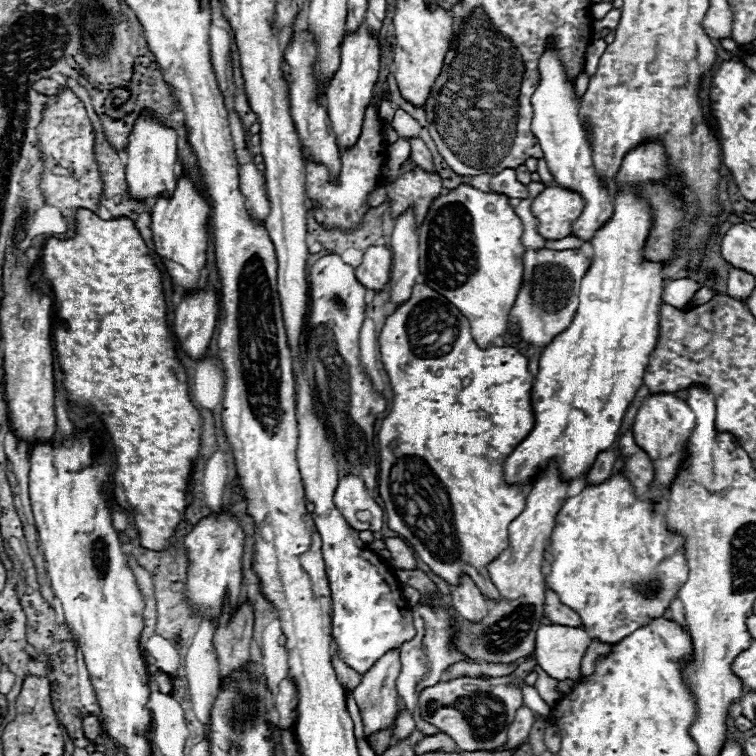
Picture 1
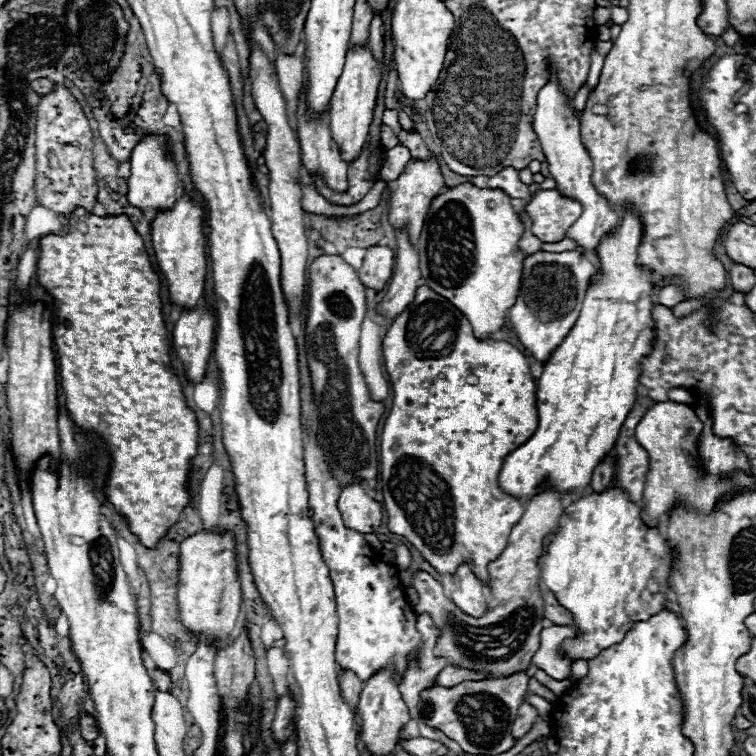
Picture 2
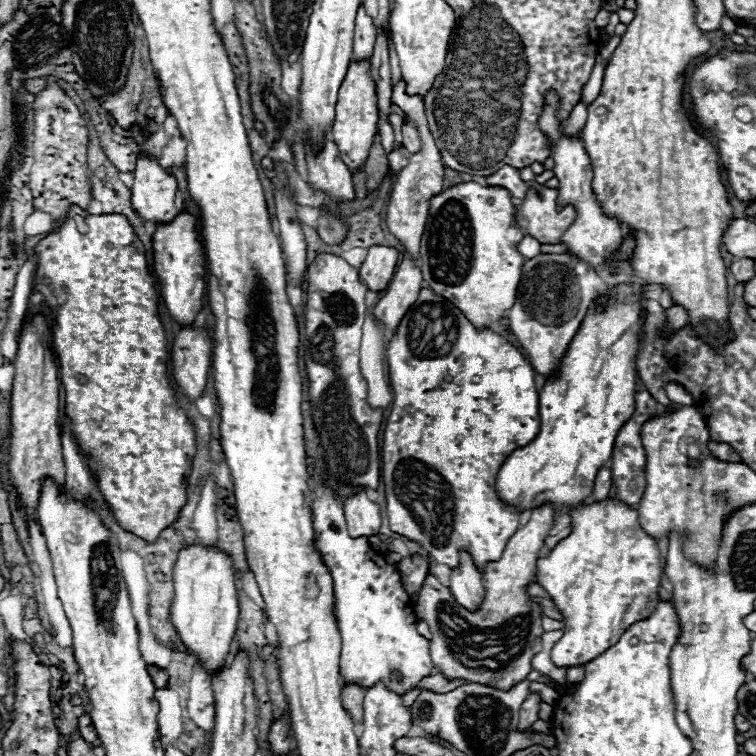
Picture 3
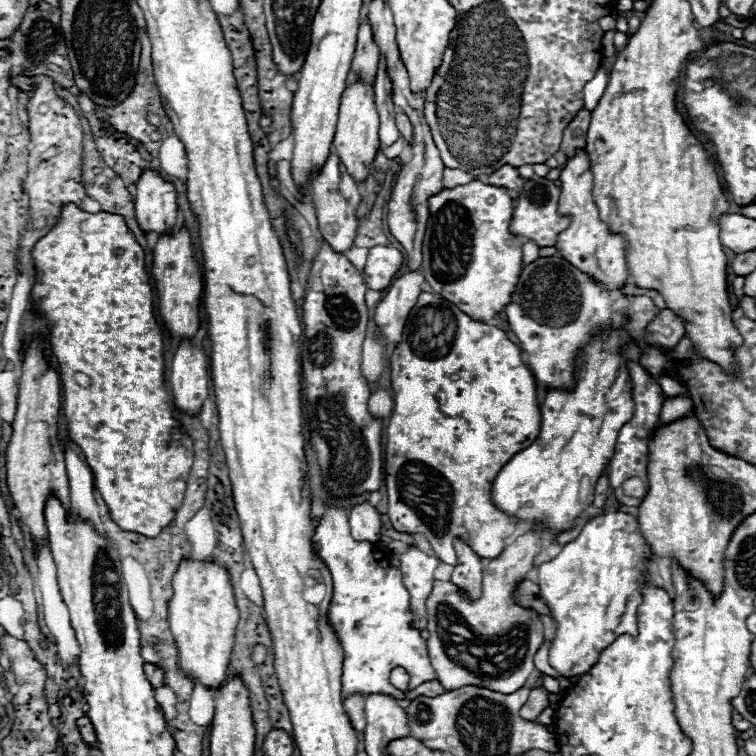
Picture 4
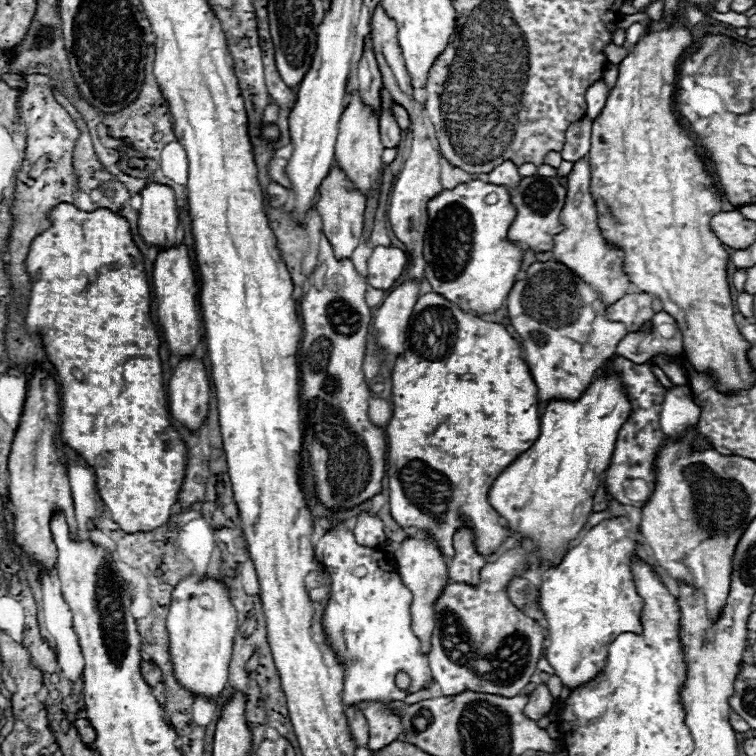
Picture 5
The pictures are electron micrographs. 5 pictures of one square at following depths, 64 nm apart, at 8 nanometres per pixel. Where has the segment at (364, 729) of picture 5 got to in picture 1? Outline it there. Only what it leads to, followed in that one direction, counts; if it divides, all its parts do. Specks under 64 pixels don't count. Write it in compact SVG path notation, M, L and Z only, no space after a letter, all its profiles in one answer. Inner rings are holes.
M336 654L332 656L332 664L334 664L334 670L336 670L336 676L338 676L338 680L340 680L340 684L344 686L344 690L348 690L348 692L352 692L358 684L360 684L360 680L362 680L362 676L356 672L356 670L352 670L350 666L346 666Z

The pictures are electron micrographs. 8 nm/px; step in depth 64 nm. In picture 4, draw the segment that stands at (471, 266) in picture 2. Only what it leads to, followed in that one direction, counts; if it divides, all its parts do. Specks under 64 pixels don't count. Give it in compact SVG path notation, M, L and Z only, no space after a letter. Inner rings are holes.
M472 180L468 184L456 186L452 190L444 188L436 196L428 200L428 226L422 242L422 268L424 280L438 292L442 298L452 300L462 312L472 316L478 322L486 322L494 318L512 298L512 292L518 284L522 272L522 244L524 238L510 234L508 226L514 214L514 200L508 196L506 188L490 186L480 180Z

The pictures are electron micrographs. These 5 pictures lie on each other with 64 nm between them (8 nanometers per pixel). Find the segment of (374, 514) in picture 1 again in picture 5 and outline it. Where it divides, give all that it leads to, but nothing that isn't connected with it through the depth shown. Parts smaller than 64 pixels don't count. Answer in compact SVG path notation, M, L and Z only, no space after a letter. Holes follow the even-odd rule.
M370 514L358 516L358 526L354 528L354 536L356 536L358 544L364 544L368 548L376 548L386 542L382 520L378 516L370 516Z

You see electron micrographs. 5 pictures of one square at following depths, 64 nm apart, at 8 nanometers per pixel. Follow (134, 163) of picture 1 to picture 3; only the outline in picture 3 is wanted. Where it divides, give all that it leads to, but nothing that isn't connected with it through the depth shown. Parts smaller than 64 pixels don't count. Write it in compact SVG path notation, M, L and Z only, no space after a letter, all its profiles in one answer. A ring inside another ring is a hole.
M140 156L134 172L132 208L146 222L168 224L176 218L176 178L170 176L156 160Z

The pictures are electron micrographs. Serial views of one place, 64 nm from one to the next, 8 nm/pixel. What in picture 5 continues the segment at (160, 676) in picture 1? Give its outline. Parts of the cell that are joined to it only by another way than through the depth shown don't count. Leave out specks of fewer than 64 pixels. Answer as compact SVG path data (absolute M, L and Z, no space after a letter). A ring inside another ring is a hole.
M140 662L140 672L142 672L142 678L148 682L148 684L158 684L160 682L160 676L162 672L152 664L152 662Z

